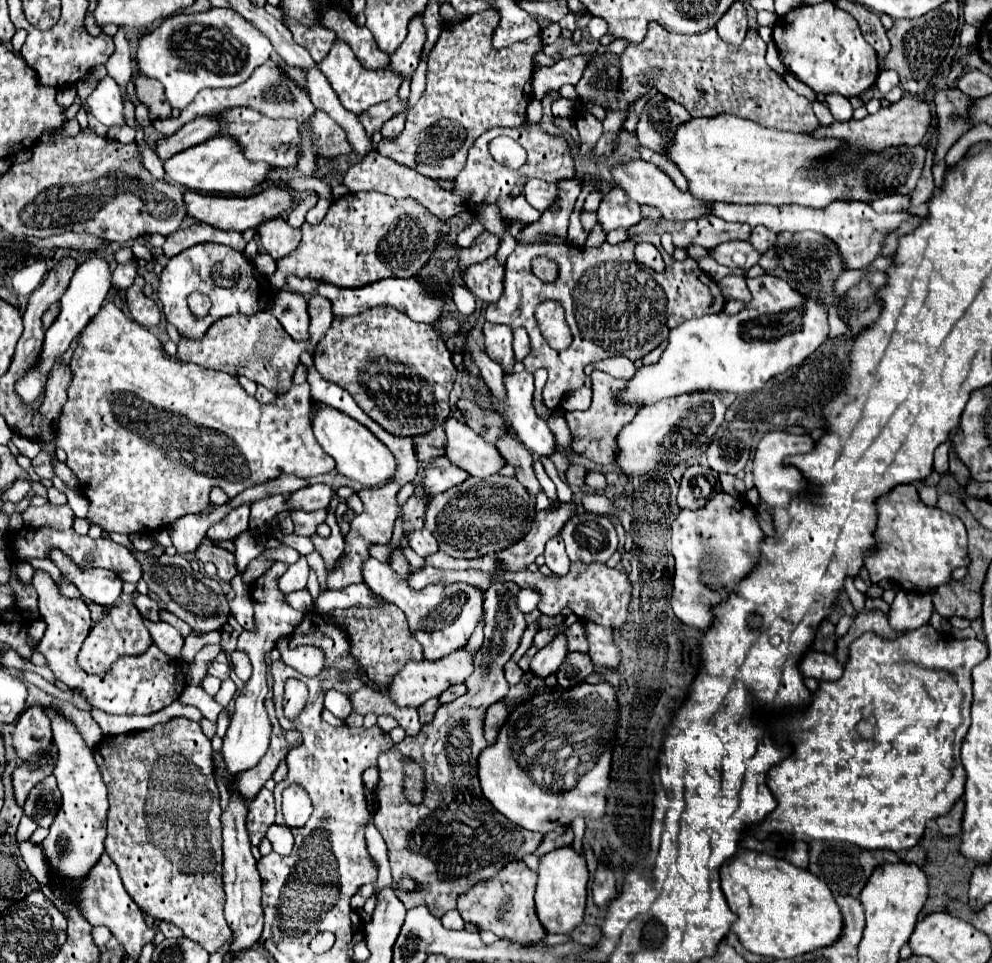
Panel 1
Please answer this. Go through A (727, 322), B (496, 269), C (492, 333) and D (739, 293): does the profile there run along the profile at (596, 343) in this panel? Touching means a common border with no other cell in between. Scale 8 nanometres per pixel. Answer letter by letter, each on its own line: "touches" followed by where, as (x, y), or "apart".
A: touches (692, 318)
B: touches (502, 287)
C: touches (500, 324)
D: touches (721, 291)

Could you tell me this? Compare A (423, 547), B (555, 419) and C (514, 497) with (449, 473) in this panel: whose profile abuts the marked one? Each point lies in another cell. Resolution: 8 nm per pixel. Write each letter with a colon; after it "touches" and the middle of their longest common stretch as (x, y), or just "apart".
A: apart
B: apart
C: touches (450, 488)

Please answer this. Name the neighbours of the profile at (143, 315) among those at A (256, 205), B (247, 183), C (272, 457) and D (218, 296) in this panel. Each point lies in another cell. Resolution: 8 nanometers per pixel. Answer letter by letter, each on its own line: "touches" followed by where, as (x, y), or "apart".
A: apart
B: apart
C: touches (139, 323)
D: touches (162, 313)

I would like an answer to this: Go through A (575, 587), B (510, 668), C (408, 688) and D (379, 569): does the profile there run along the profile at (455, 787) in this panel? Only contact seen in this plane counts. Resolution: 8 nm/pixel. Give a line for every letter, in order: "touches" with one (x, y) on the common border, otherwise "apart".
A: touches (511, 580)
B: touches (503, 673)
C: touches (472, 667)
D: touches (483, 601)

